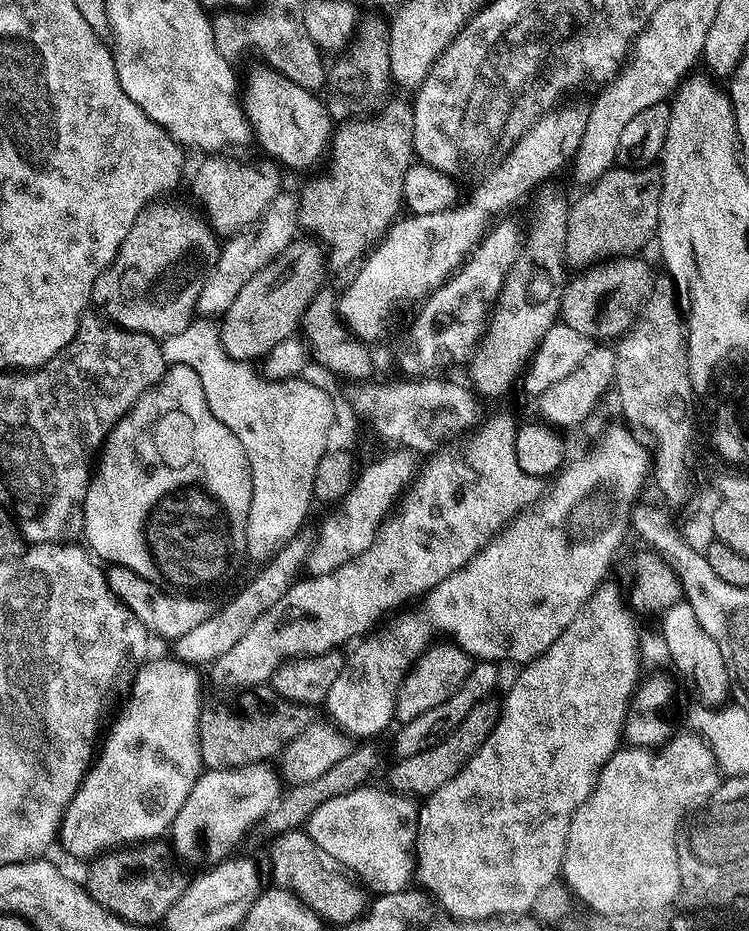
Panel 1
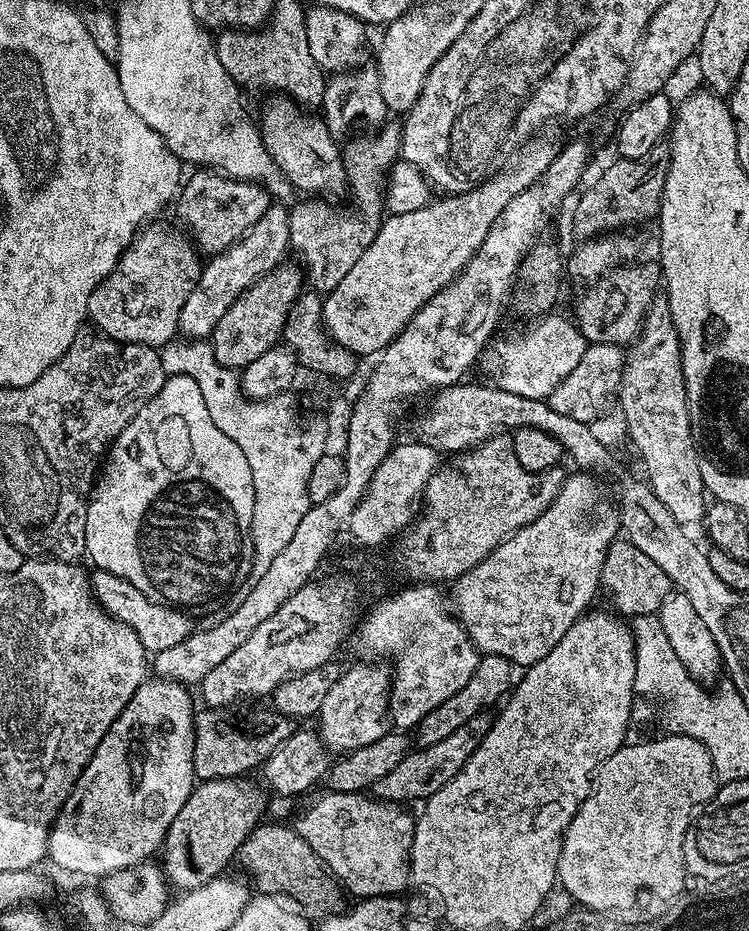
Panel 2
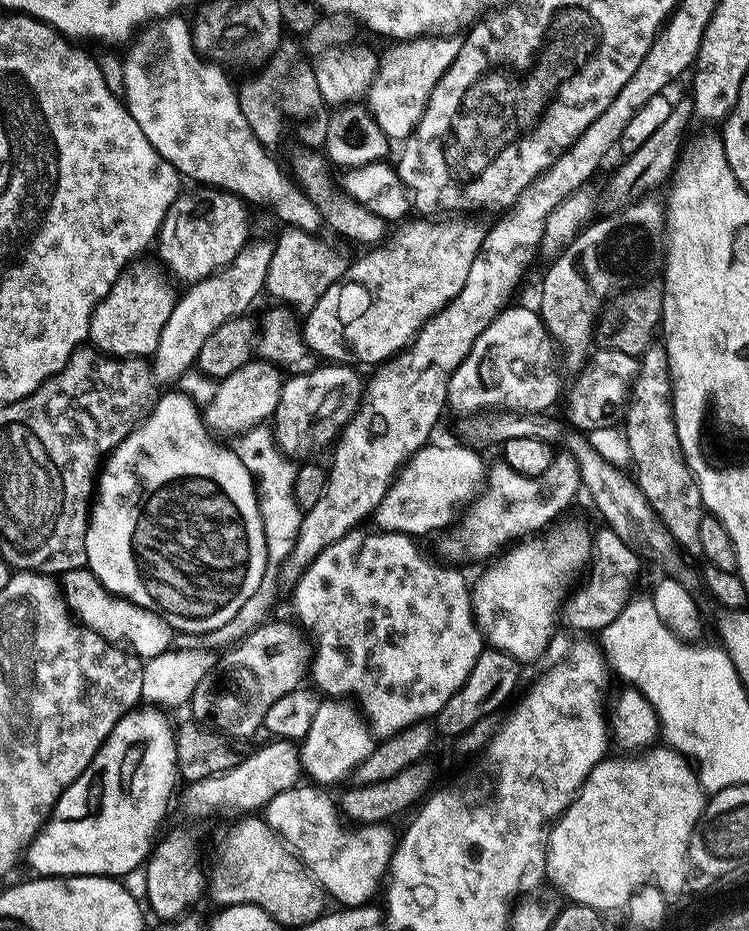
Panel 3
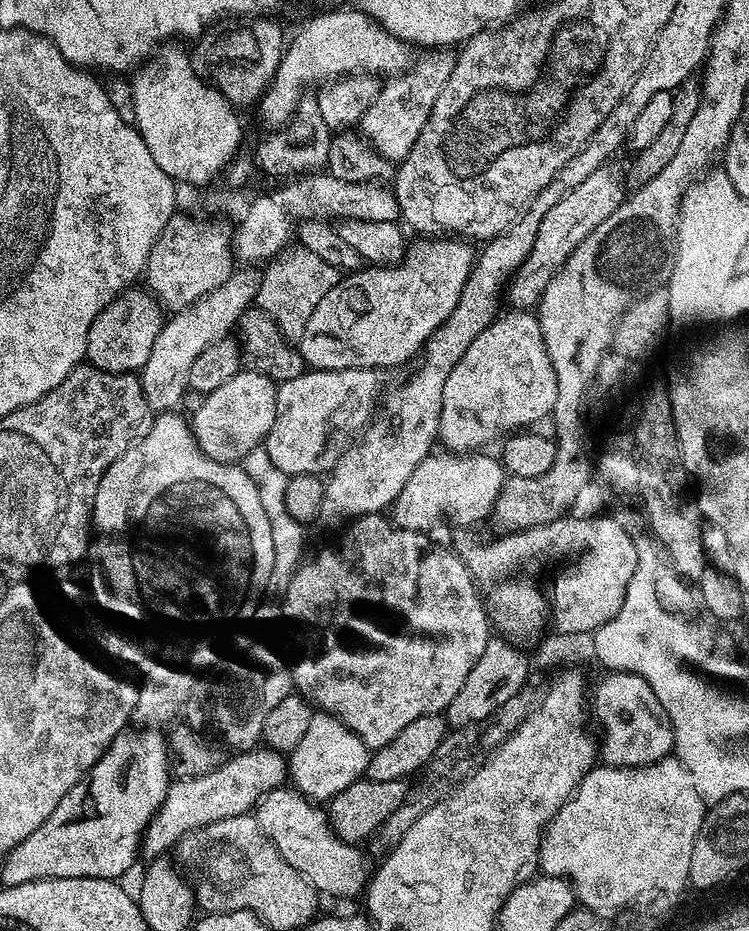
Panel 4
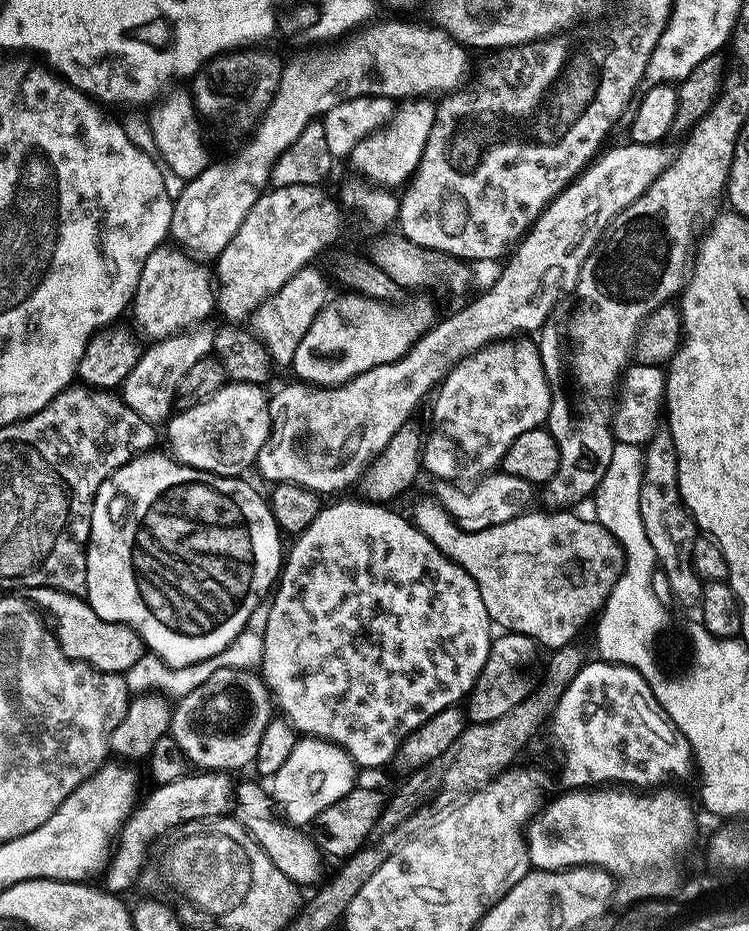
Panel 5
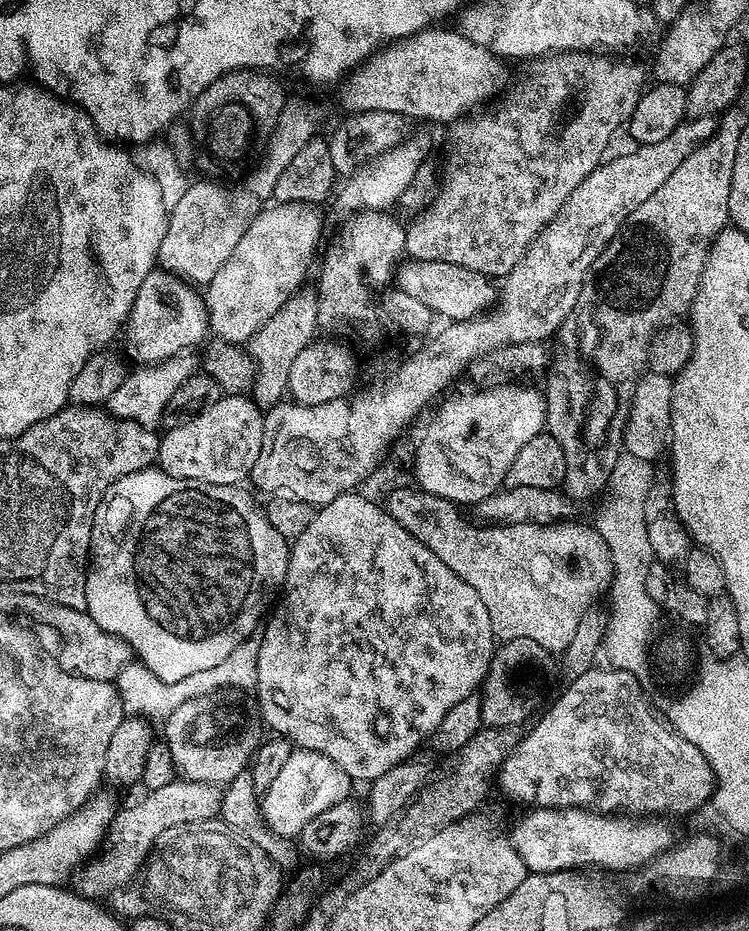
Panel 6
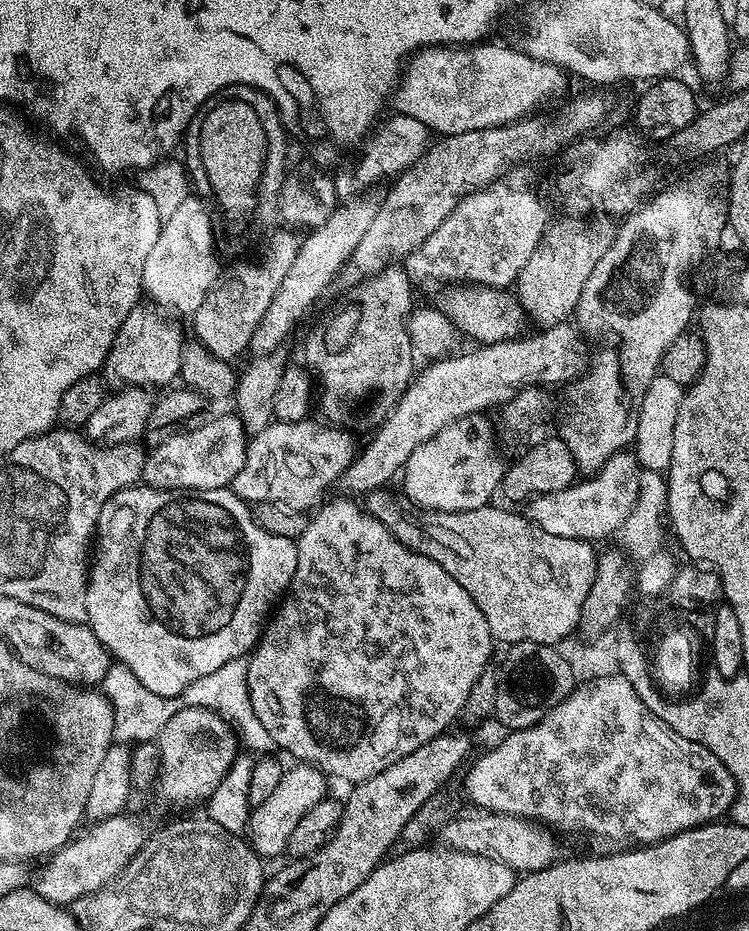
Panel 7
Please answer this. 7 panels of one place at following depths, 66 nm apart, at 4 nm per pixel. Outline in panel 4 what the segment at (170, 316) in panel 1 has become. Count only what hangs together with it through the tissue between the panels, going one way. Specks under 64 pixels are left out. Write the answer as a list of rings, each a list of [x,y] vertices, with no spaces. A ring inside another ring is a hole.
[[[136,287],[125,288],[115,300],[101,310],[98,318],[94,318],[84,351],[87,363],[93,368],[107,372],[136,374],[141,371],[150,356],[155,339],[163,330],[166,316],[160,301],[151,292],[143,287],[140,287],[141,289]]]

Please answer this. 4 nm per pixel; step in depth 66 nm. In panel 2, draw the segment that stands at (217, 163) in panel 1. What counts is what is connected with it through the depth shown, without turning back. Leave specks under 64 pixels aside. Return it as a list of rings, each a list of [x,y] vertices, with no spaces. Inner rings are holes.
[[[219,170],[193,172],[196,173],[189,180],[187,177],[183,181],[174,209],[176,208],[180,215],[179,223],[190,233],[201,253],[217,254],[226,251],[238,242],[274,203],[268,189],[262,184],[254,184],[251,180],[235,180],[233,176],[225,176]]]

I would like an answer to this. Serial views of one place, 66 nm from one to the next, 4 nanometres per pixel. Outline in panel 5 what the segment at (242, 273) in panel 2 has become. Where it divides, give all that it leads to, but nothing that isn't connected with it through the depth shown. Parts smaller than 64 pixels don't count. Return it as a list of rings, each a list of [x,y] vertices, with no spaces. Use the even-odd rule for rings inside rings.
[[[209,325],[193,326],[165,339],[153,341],[145,347],[139,362],[134,366],[120,388],[120,395],[143,420],[153,424],[165,423],[173,413],[176,392],[190,367],[215,349],[215,329]]]

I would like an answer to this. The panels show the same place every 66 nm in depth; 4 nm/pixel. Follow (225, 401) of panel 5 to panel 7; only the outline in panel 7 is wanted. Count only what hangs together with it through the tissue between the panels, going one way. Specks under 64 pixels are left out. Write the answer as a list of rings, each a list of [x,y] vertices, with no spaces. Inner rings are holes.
[[[235,413],[218,416],[199,427],[190,430],[187,428],[168,437],[160,446],[152,450],[147,458],[146,466],[143,468],[141,479],[149,486],[161,490],[183,490],[186,492],[202,489],[220,489],[229,487],[244,466],[248,435],[243,422]]]

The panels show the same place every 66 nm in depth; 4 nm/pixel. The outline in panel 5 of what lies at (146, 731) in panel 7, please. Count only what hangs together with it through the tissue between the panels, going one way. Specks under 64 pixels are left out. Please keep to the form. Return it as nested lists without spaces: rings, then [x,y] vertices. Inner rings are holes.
[[[265,598],[258,606],[256,614],[250,616],[250,622],[246,622],[246,626],[242,626],[242,634],[238,634],[238,638],[234,638],[234,642],[230,642],[230,646],[226,646],[226,650],[222,650],[222,654],[214,654],[214,658],[209,660],[203,660],[185,668],[170,668],[159,656],[146,654],[142,658],[138,658],[138,662],[134,662],[134,666],[130,666],[130,670],[126,673],[129,689],[136,694],[148,694],[153,690],[159,690],[169,697],[179,698],[187,696],[195,688],[202,686],[202,682],[206,682],[206,678],[210,678],[210,674],[214,674],[214,670],[223,668],[255,669],[262,662],[266,650],[266,622],[270,622],[271,607],[271,599]]]

